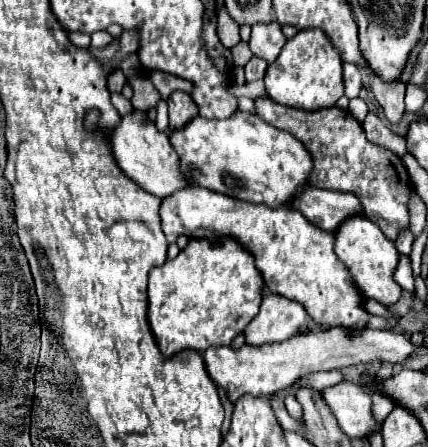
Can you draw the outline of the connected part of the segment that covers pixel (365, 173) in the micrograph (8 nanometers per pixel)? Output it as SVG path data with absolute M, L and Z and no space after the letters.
M257 99L257 115L273 127L279 127L299 139L305 149L313 157L313 171L309 183L319 189L331 191L347 191L353 193L363 209L365 217L381 227L387 239L395 241L397 233L409 225L407 201L411 195L411 185L399 177L399 165L393 165L393 153L385 147L369 143L363 127L355 121L349 111L341 111L337 107L319 109L319 111L301 111L293 107L279 105L271 99Z

